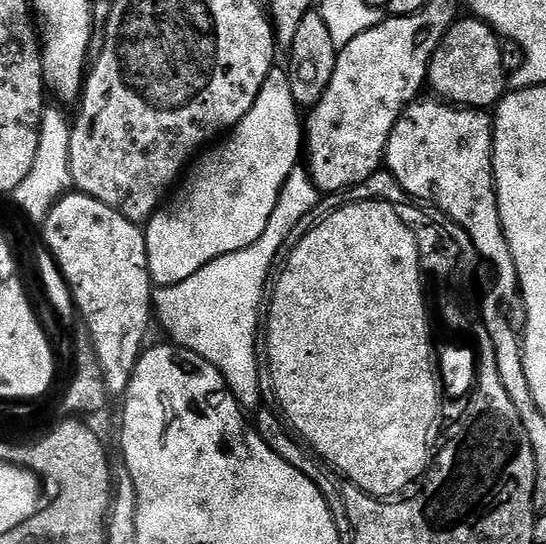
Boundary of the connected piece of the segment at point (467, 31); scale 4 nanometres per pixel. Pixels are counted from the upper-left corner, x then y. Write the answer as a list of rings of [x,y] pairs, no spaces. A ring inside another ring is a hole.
[[[475,16],[461,17],[446,32],[440,41],[439,48],[434,52],[432,62],[428,65],[428,82],[435,93],[445,102],[451,102],[465,108],[492,108],[499,103],[506,93],[506,74],[504,78],[504,50],[500,47],[502,38],[486,22]]]

